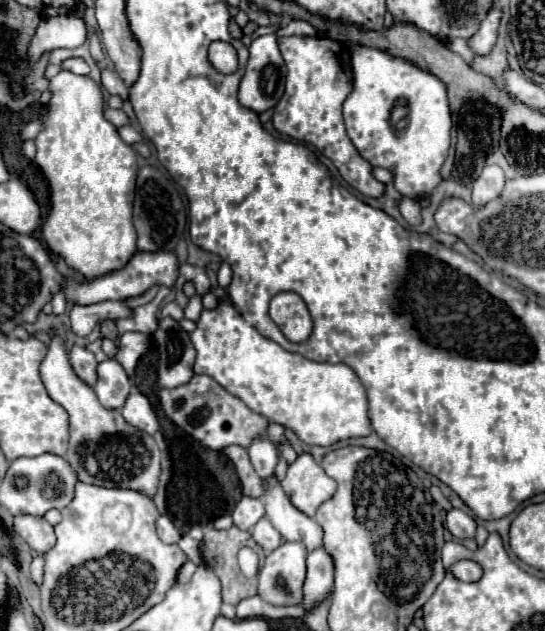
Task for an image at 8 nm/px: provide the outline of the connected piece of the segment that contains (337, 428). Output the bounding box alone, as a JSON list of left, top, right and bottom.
[190,301,372,447]

